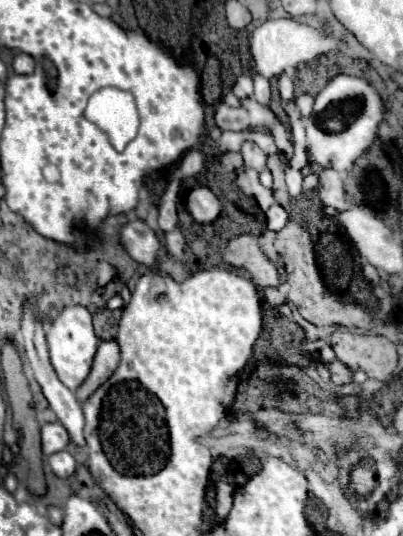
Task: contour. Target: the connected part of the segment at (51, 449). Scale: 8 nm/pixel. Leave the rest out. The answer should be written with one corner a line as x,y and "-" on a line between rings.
44,423
42,425
42,451
44,455
52,455
56,451
66,449
70,437
60,423

